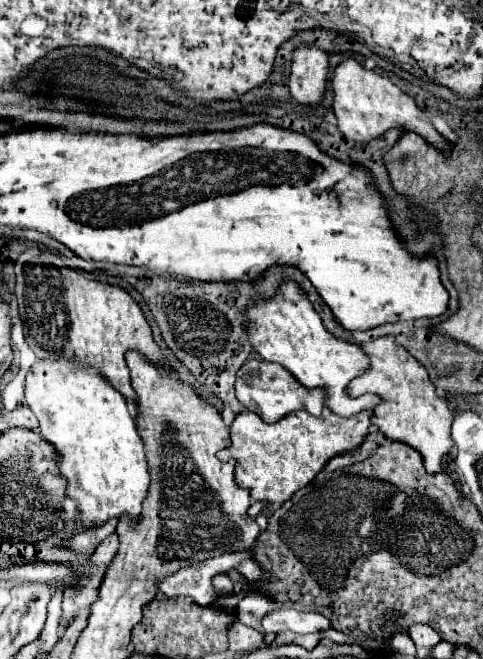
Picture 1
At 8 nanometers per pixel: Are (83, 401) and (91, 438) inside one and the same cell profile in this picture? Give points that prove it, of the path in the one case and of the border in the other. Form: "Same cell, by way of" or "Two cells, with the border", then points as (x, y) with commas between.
Same cell, by way of (95, 417)

